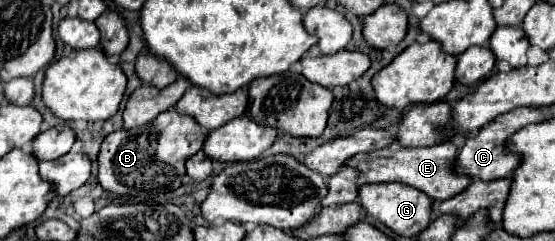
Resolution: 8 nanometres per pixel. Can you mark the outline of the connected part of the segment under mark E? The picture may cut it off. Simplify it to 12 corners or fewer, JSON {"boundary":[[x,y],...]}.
{"boundary":[[391,144],[345,166],[357,186],[401,182],[447,200],[471,184],[453,174],[457,146]]}

